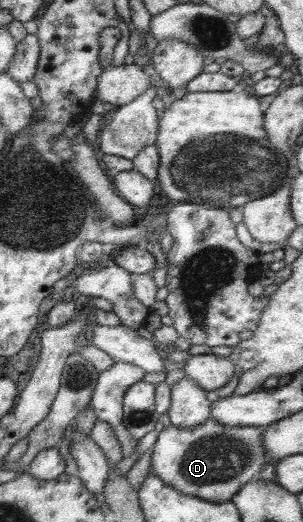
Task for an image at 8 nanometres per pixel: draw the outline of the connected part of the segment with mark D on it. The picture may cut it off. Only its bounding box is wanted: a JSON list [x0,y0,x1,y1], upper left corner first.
[151,419,267,503]

